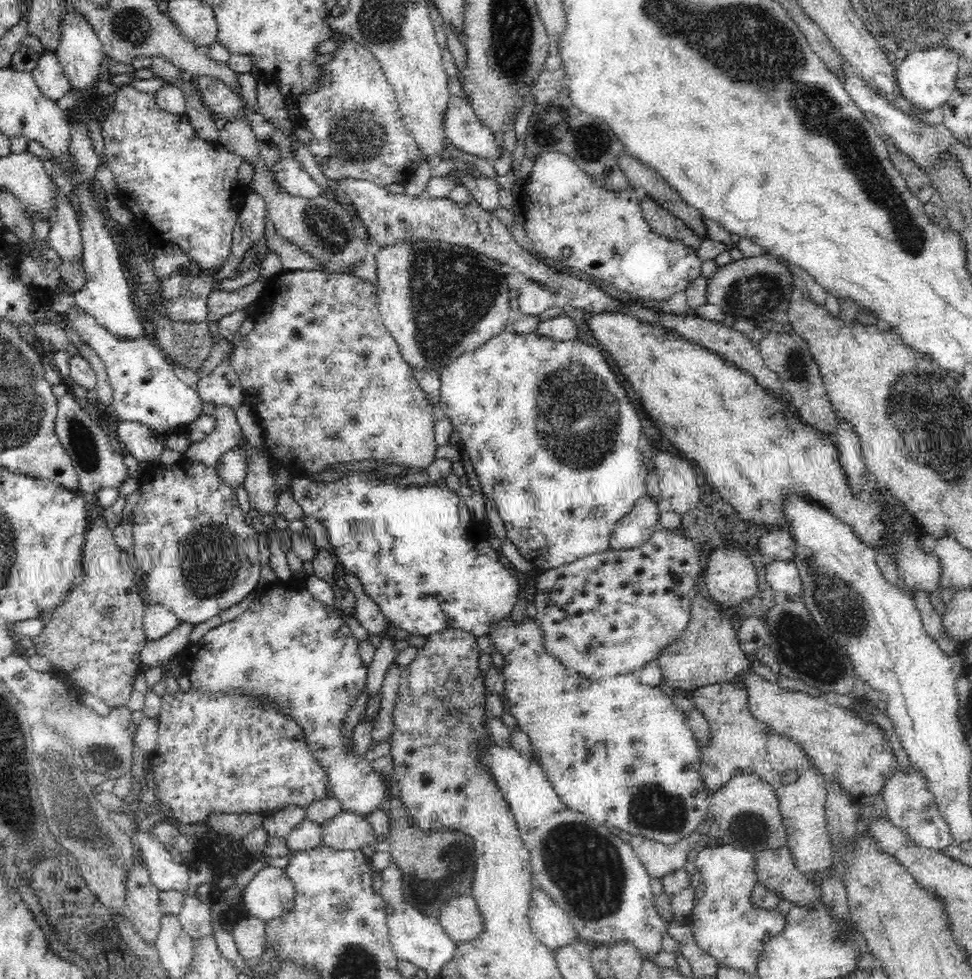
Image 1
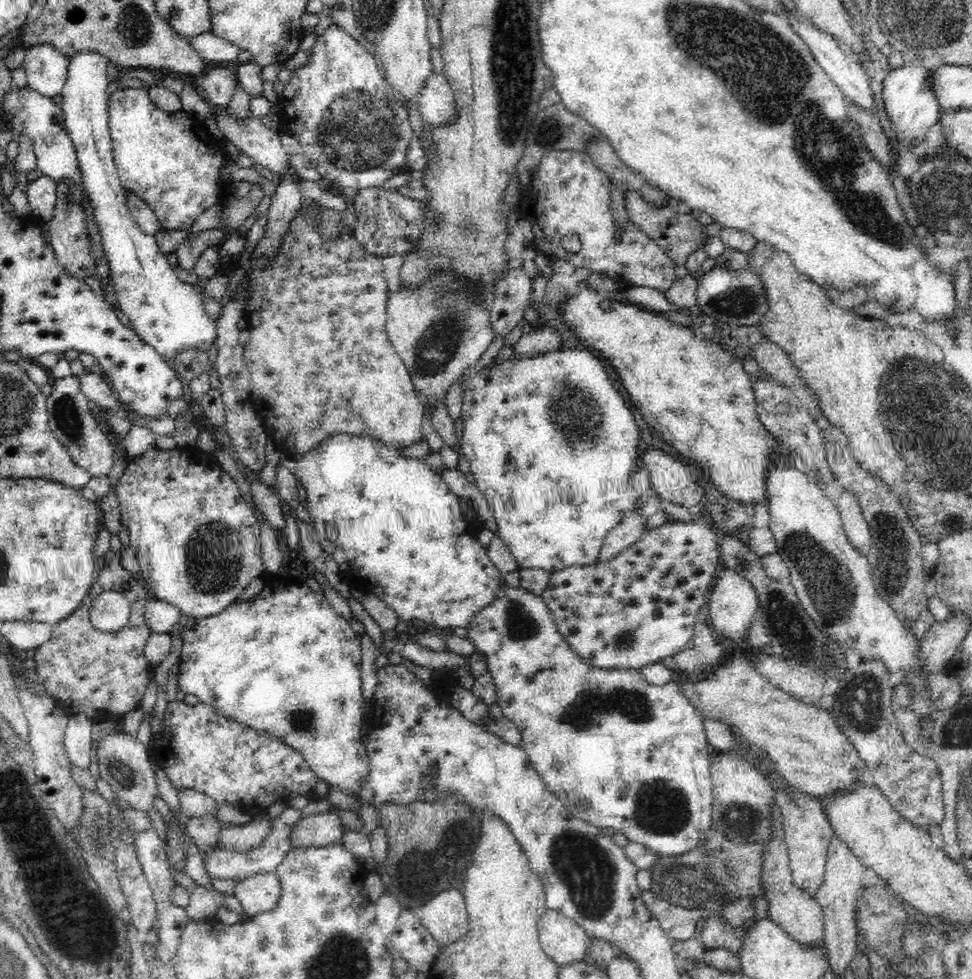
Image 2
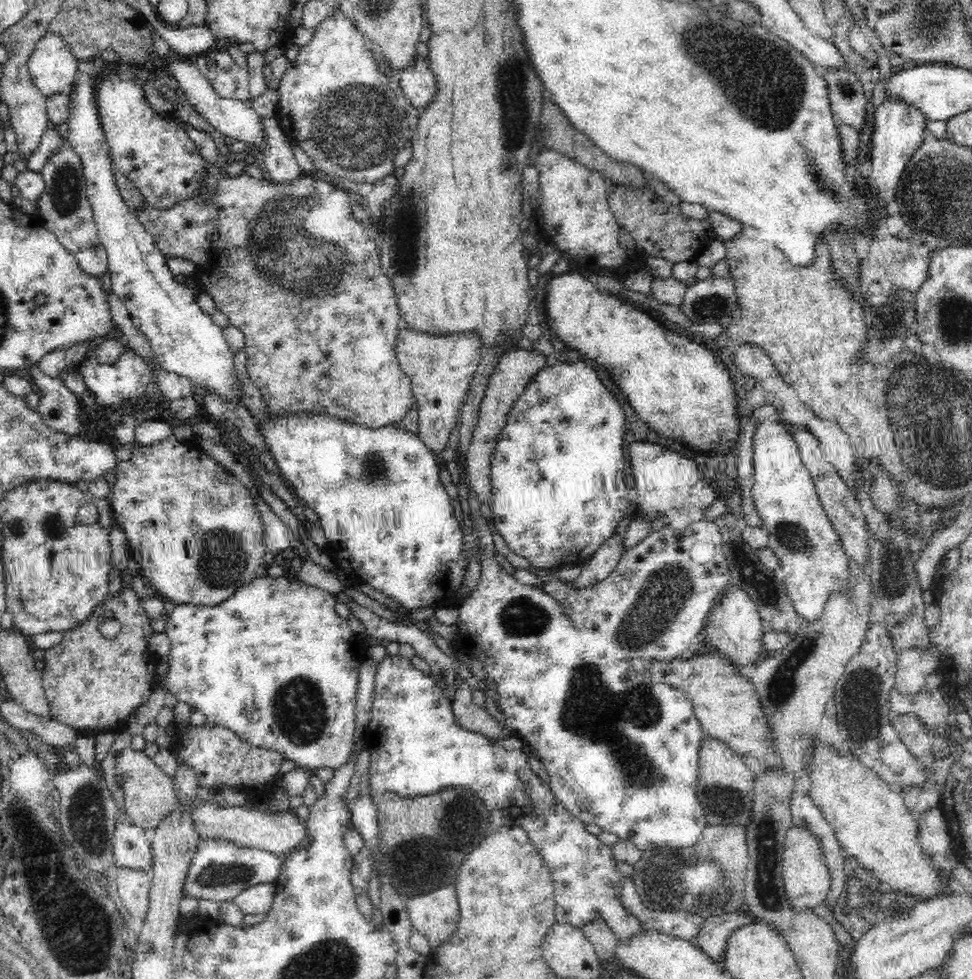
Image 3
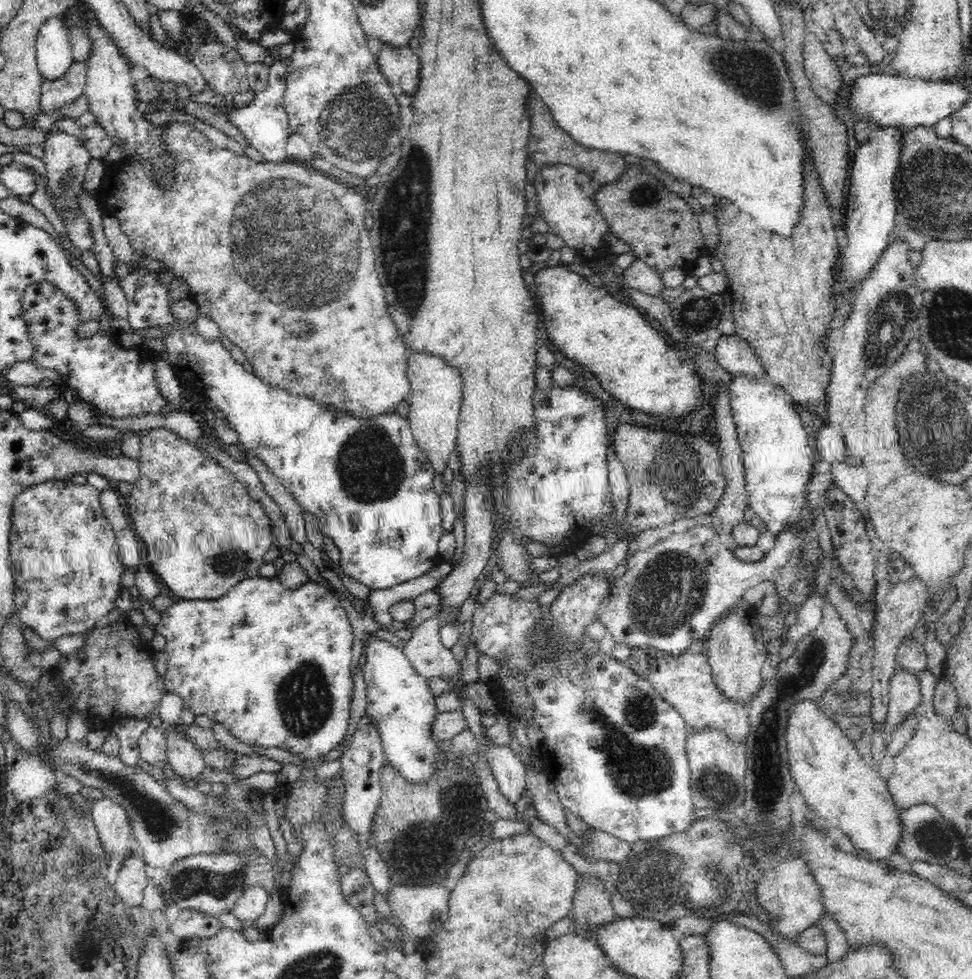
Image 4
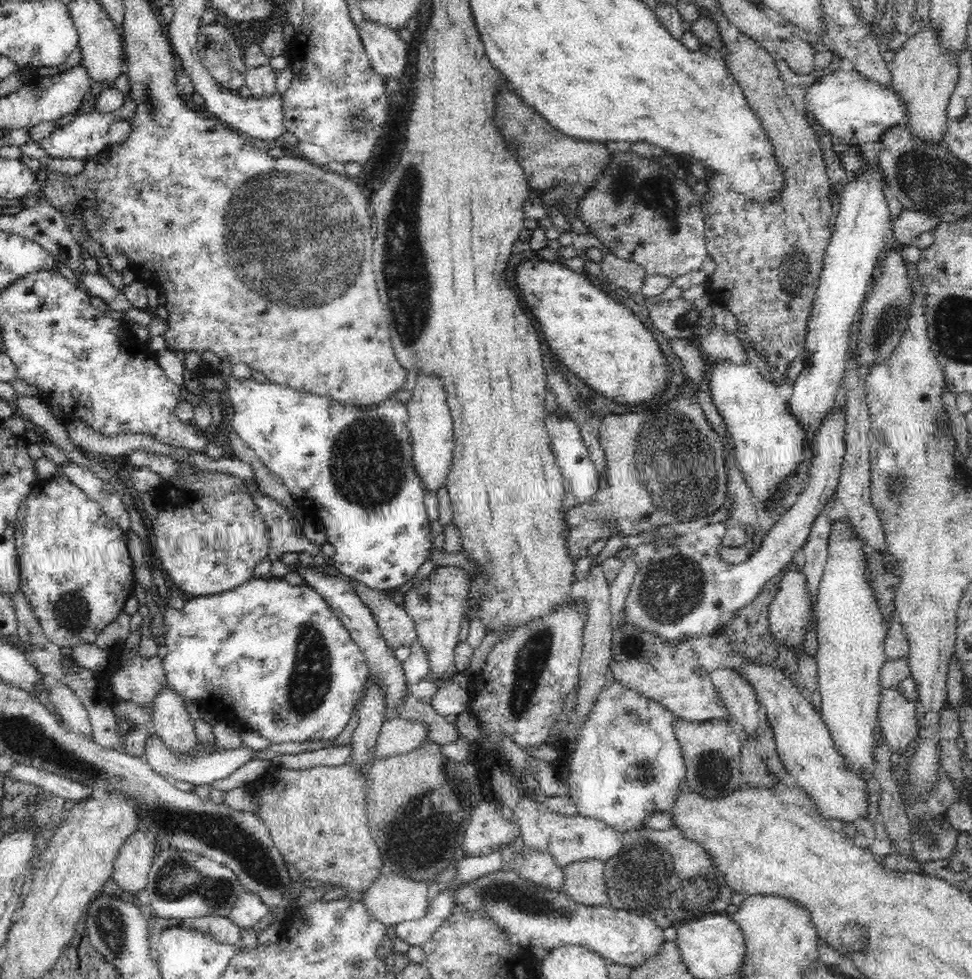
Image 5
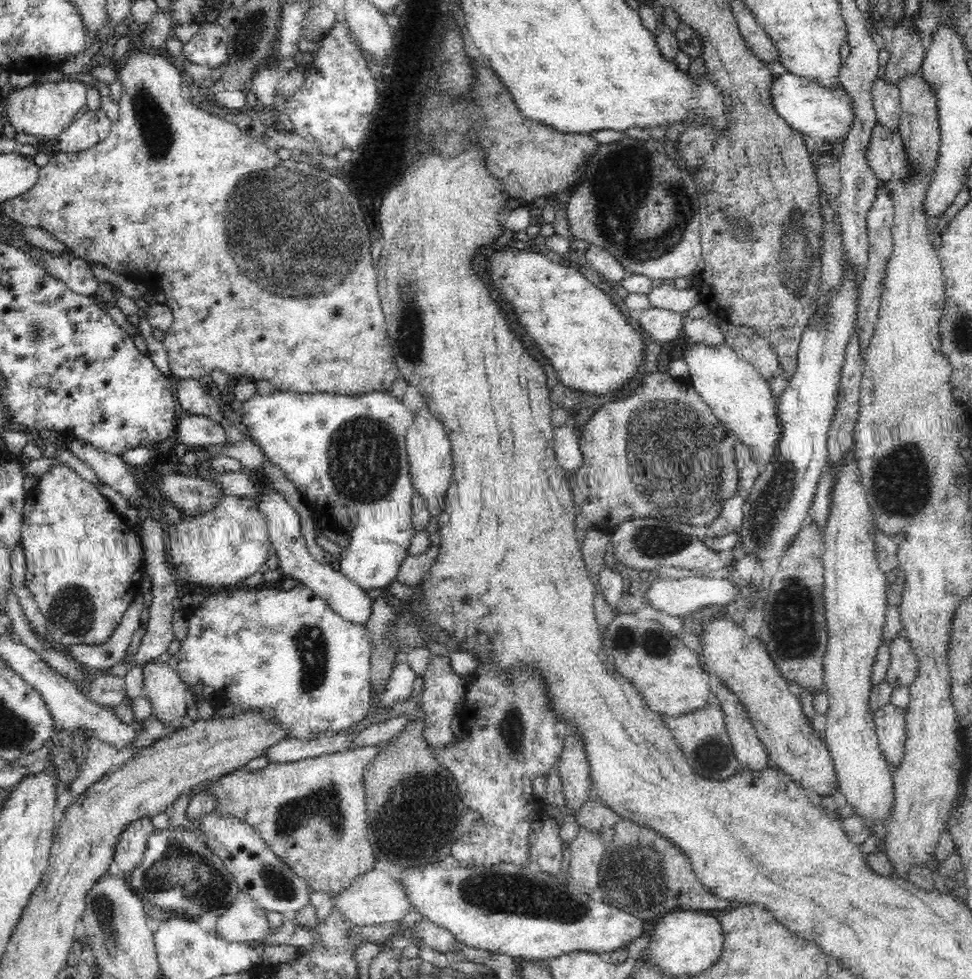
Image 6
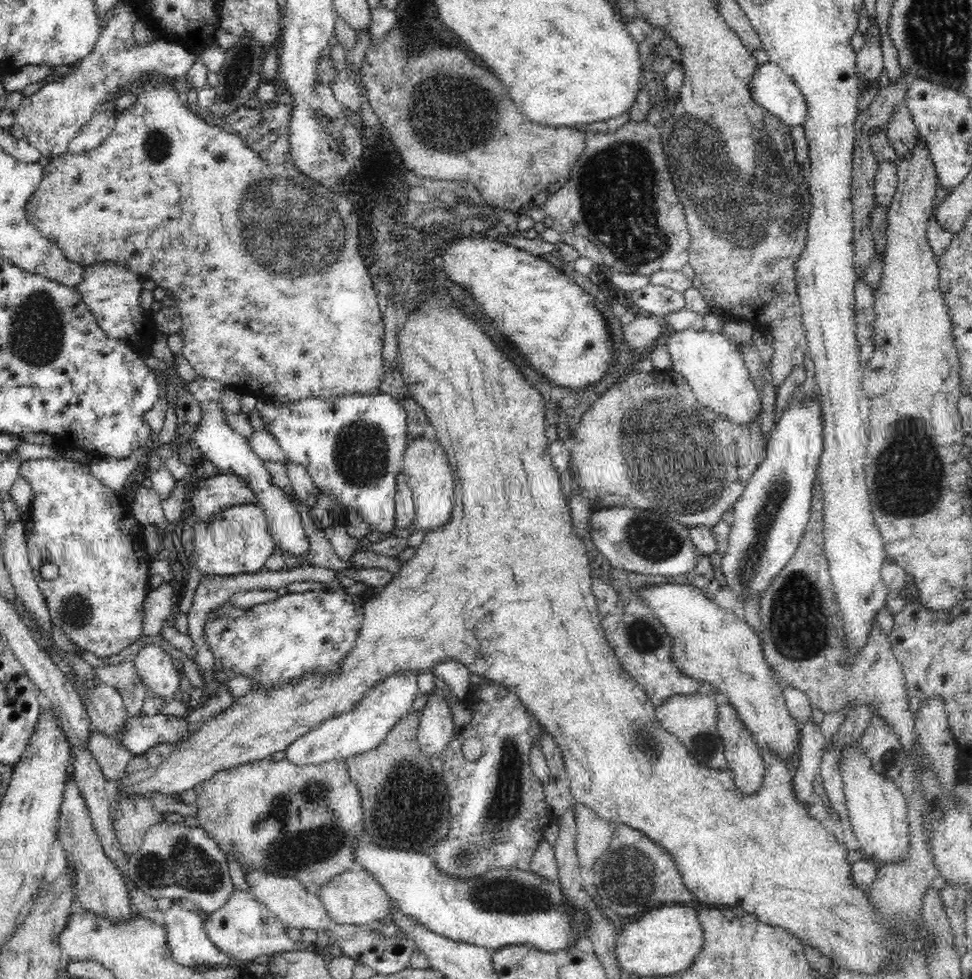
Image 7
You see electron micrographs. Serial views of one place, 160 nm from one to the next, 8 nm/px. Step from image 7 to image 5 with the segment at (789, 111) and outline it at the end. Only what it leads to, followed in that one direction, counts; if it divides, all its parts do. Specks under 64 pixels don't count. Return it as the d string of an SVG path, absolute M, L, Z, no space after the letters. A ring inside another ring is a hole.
M838 69L818 77L806 90L803 114L812 116L836 141L843 136L844 142L861 145L867 142L879 142L884 132L897 127L908 120L906 101L890 85L870 80L856 69L845 72Z

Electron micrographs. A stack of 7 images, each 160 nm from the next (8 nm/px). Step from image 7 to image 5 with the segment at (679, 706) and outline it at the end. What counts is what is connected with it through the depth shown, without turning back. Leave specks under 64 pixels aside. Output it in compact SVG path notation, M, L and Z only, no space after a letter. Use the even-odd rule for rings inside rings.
M678 719L675 728L677 741L681 745L682 756L685 760L685 784L690 791L708 800L722 800L724 796L730 796L732 792L737 791L744 783L740 768L743 742L738 738L732 726L726 720L694 723Z

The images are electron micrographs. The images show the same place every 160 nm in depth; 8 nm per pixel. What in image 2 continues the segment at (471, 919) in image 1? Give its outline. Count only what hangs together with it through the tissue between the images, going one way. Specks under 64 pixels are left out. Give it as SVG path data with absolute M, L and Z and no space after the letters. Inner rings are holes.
M459 890L440 892L424 906L414 908L414 911L442 948L461 940L469 932L469 913L463 892Z

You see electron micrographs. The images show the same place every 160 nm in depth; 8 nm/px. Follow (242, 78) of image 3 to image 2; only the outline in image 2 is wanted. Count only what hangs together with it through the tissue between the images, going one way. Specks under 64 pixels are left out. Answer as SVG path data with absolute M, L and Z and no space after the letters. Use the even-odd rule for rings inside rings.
M220 66L218 68L210 68L201 79L202 88L206 92L206 101L212 105L226 105L232 98L234 92L234 78L236 78L232 68Z

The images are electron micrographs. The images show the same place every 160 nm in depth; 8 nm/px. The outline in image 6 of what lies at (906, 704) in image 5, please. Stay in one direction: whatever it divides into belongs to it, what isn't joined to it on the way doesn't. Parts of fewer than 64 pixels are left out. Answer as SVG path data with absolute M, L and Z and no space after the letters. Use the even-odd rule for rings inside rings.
M892 702L873 712L879 747L892 767L901 762L905 751L906 713L906 710L894 706Z

